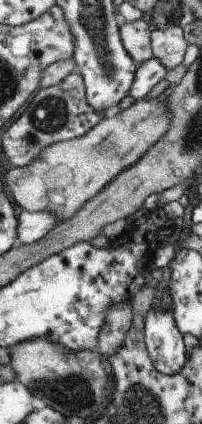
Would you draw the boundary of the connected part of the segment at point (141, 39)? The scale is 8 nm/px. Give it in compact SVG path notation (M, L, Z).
M143 20L125 22L118 27L123 49L136 65L152 57L150 48L151 28L150 23Z

